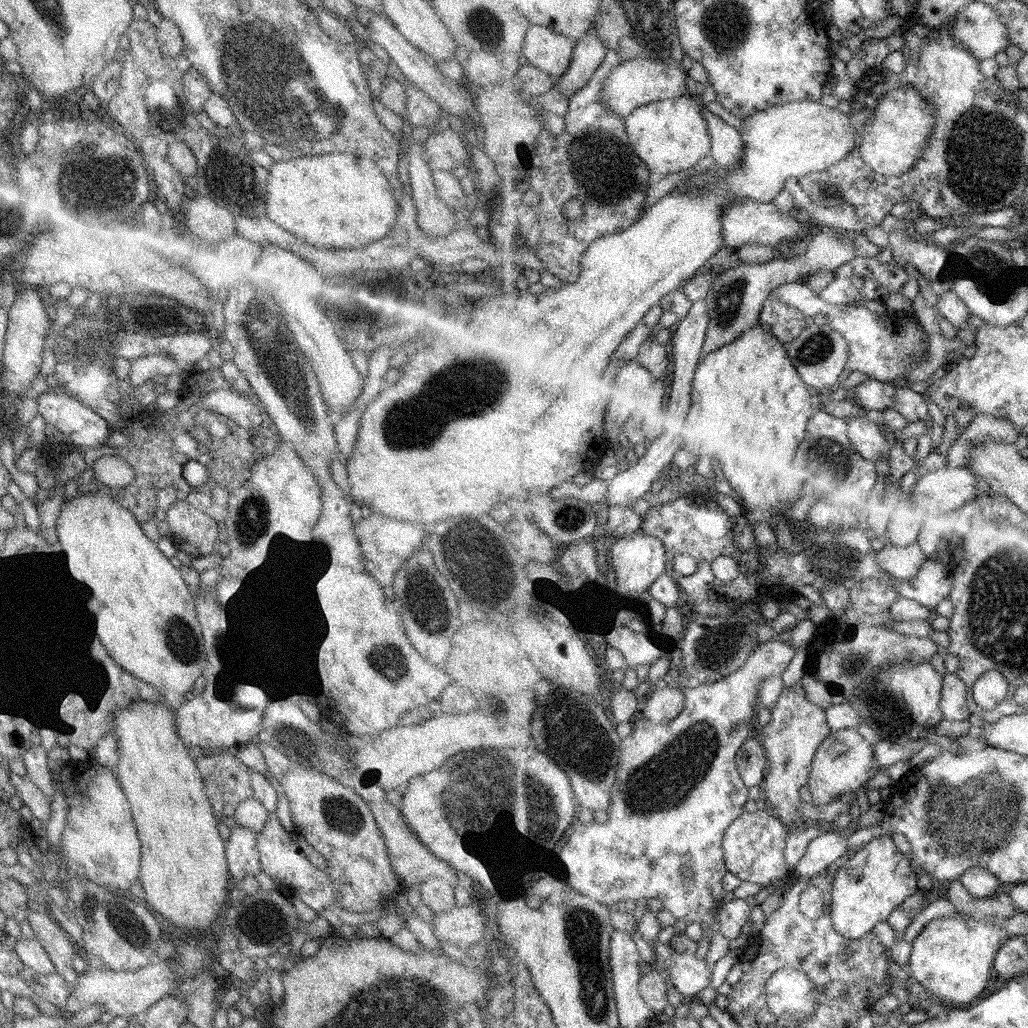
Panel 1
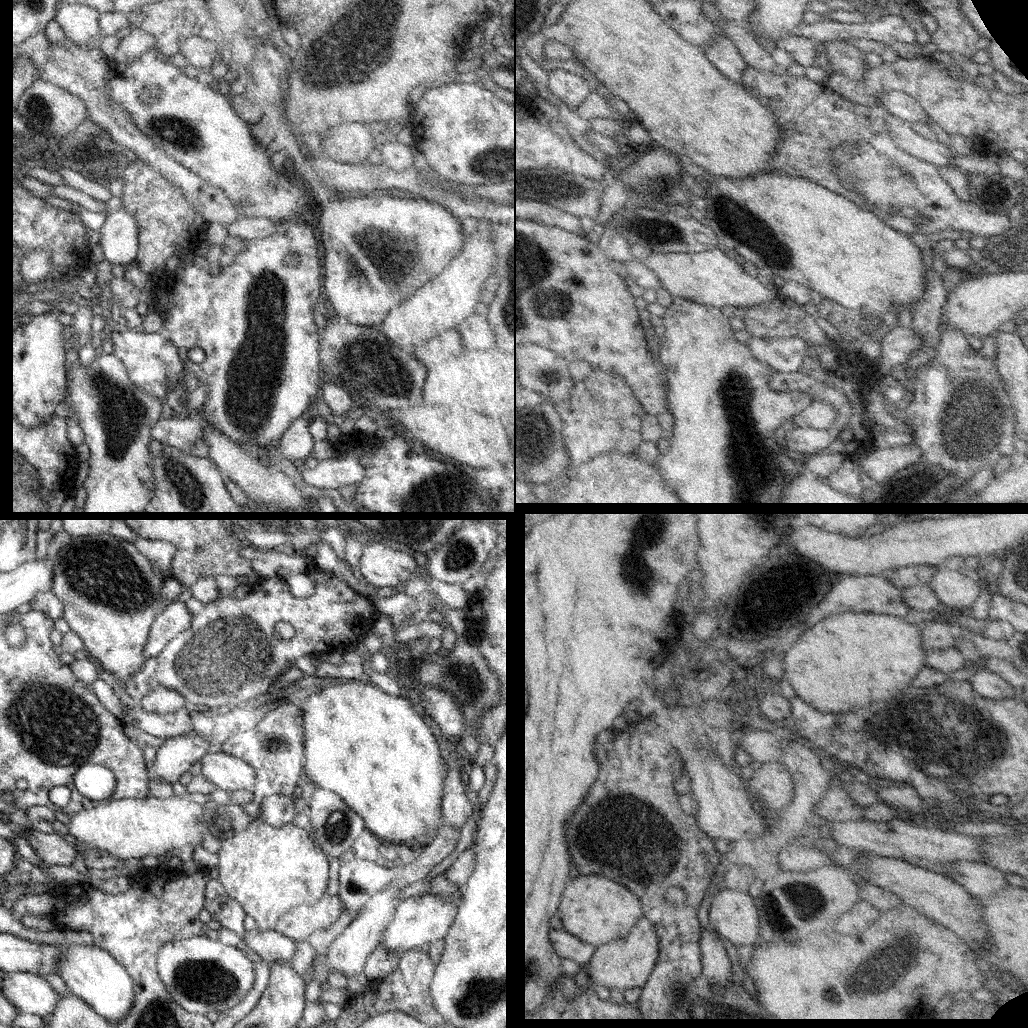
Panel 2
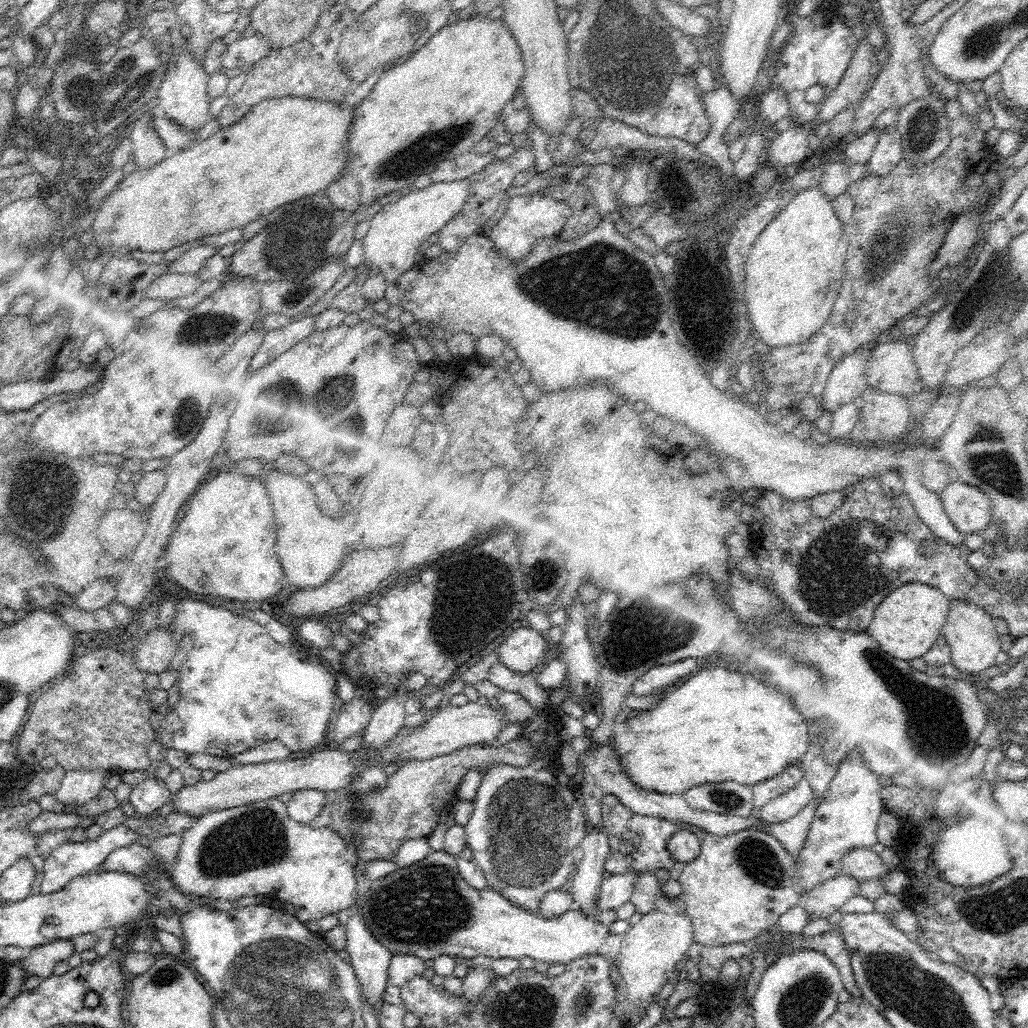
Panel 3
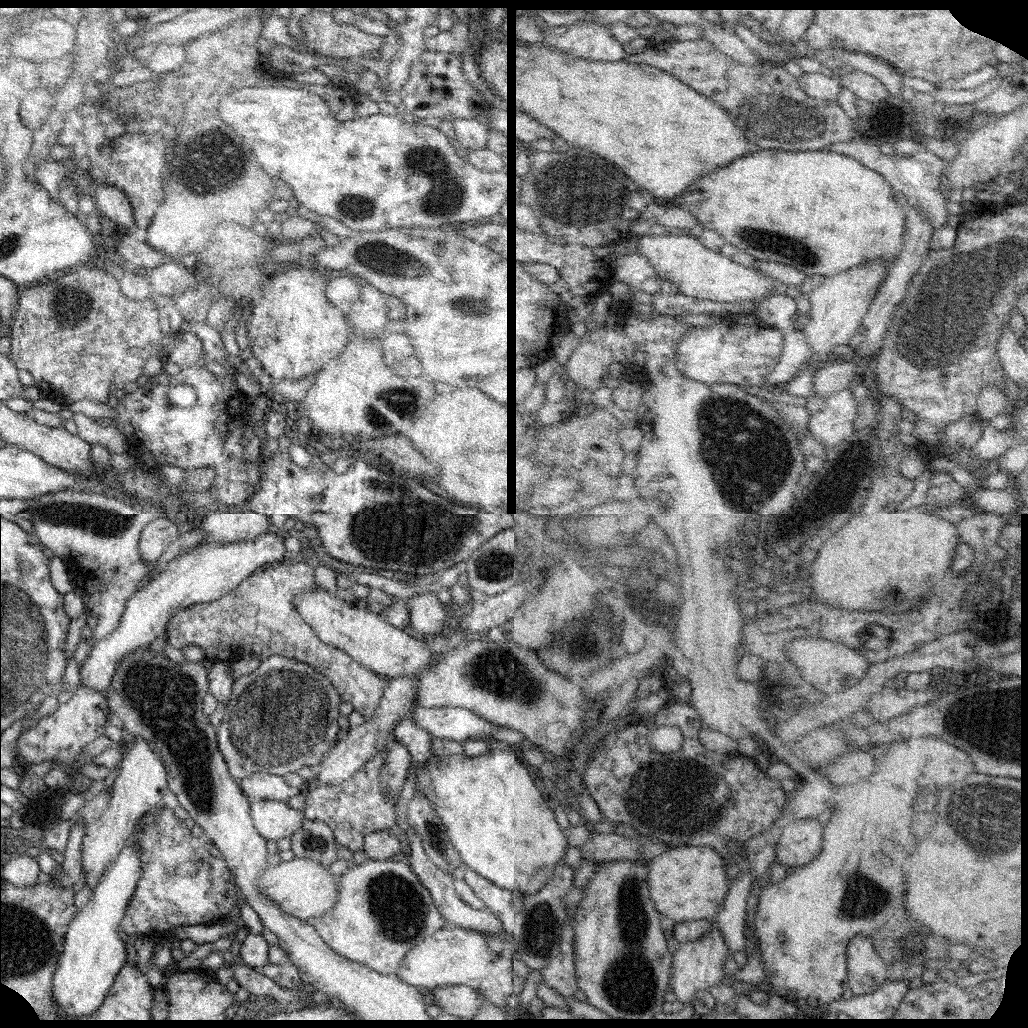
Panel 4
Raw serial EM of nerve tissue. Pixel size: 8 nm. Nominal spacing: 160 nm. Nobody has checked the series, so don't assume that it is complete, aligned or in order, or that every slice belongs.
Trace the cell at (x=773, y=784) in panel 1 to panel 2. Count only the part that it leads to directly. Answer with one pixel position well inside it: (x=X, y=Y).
(x=189, y=497)

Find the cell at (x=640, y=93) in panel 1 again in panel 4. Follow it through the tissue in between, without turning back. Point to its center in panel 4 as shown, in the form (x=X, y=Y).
(x=697, y=966)

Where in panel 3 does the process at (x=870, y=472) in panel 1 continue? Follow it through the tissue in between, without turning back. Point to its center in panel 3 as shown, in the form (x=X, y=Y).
(x=638, y=845)

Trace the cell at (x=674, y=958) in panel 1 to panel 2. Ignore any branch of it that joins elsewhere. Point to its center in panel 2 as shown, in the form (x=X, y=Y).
(x=117, y=239)

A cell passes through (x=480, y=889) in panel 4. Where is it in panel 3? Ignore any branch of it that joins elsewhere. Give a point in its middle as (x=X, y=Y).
(x=771, y=789)

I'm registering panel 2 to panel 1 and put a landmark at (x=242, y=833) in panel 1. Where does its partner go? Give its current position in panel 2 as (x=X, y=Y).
(x=575, y=85)

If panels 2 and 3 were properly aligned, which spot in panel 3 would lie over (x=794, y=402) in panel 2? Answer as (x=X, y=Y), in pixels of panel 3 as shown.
(x=538, y=216)

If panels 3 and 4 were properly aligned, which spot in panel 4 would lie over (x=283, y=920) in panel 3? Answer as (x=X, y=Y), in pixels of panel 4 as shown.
(x=55, y=590)

